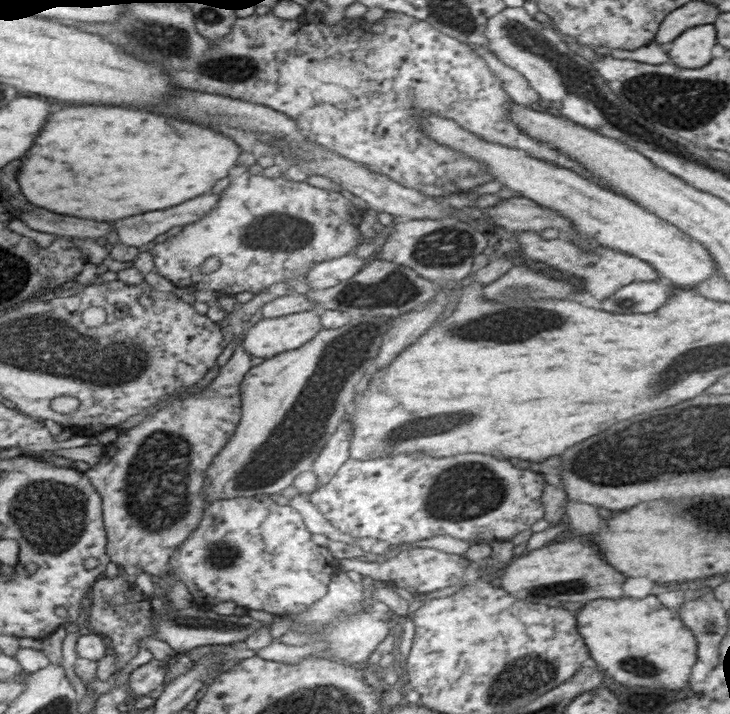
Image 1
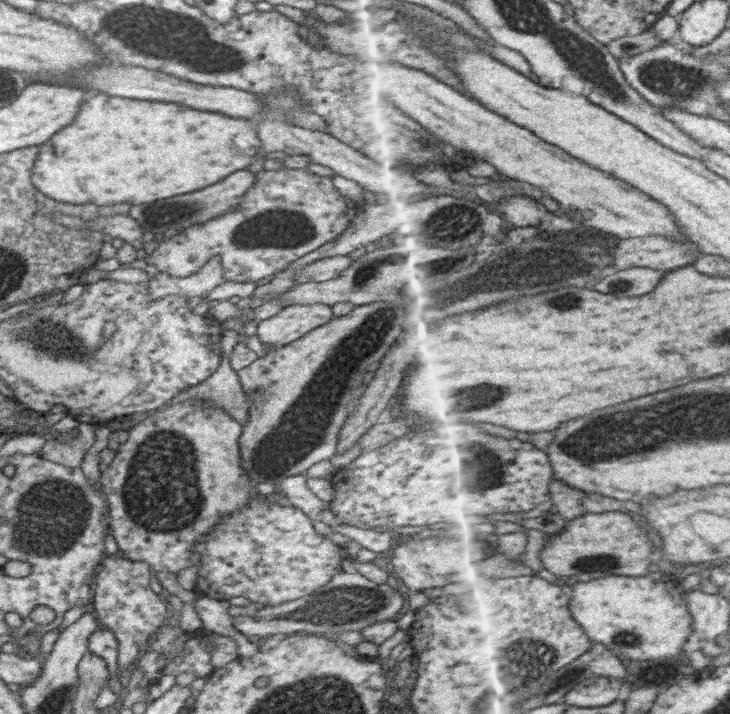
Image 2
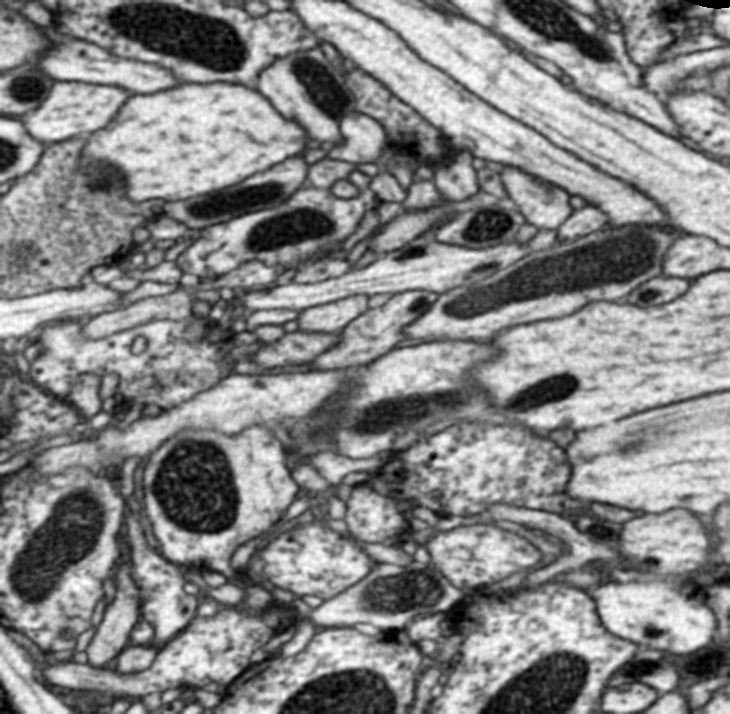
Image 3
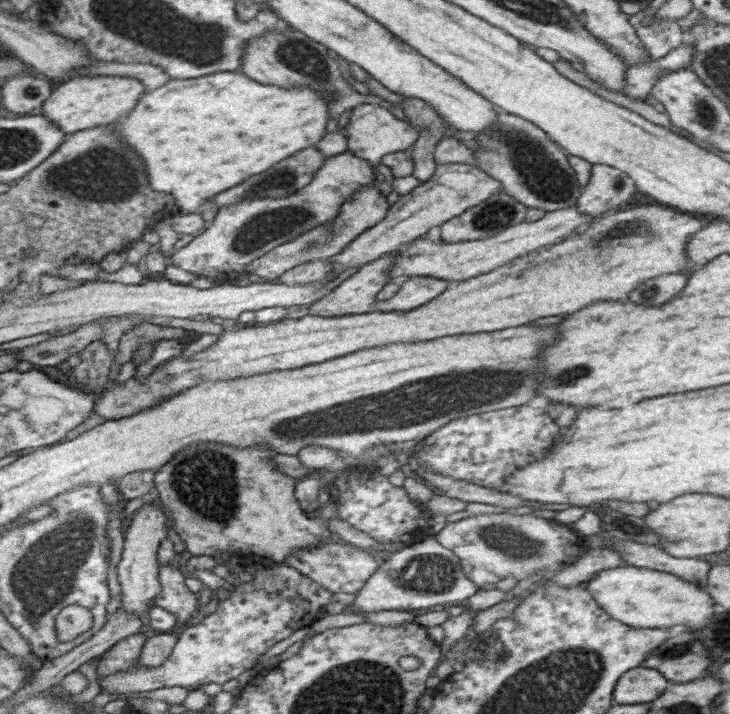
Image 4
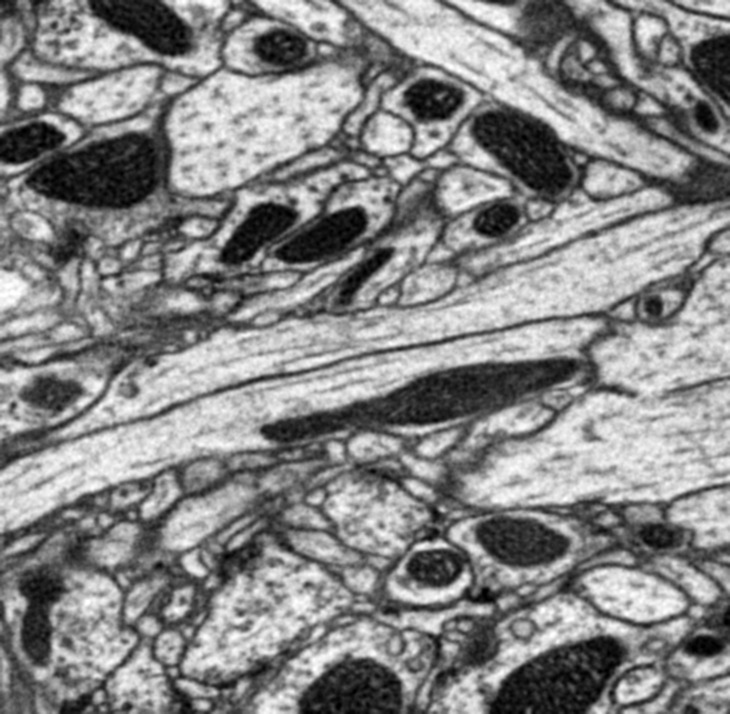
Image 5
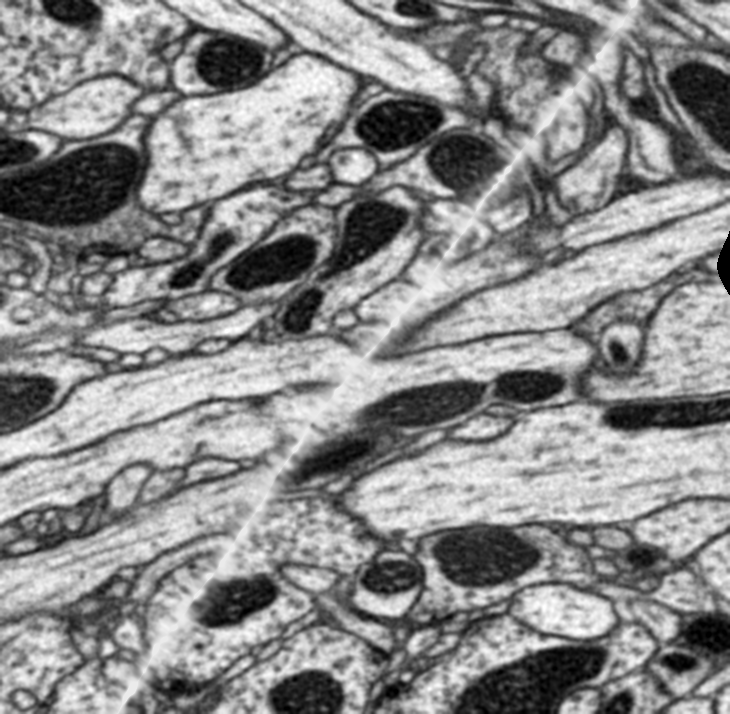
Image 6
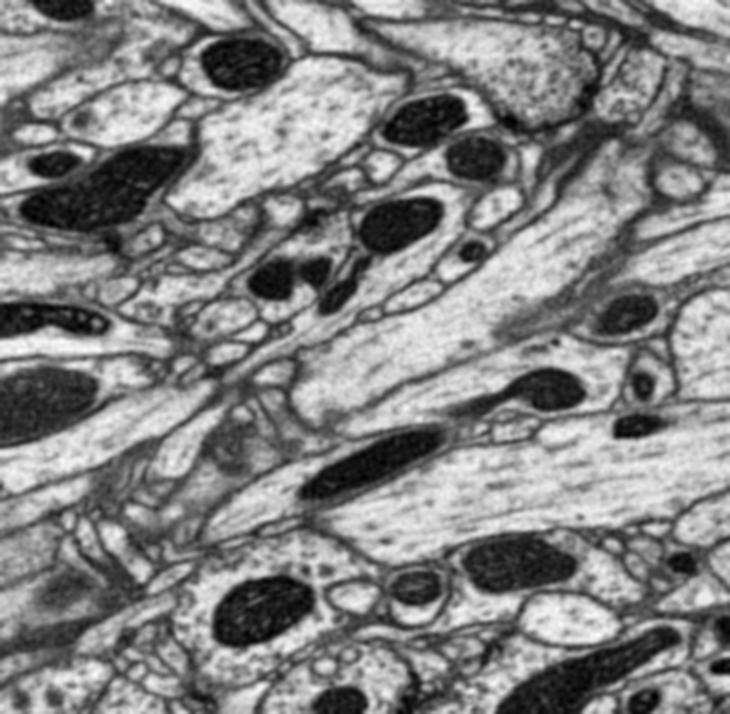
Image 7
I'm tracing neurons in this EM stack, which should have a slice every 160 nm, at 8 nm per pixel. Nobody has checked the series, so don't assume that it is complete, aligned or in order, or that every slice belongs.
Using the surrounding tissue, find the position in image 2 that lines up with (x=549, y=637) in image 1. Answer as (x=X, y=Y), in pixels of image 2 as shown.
(x=551, y=617)

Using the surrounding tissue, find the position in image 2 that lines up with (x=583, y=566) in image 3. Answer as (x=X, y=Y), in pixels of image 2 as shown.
(x=548, y=560)

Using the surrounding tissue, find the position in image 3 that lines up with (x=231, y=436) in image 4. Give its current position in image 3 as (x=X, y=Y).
(x=226, y=441)

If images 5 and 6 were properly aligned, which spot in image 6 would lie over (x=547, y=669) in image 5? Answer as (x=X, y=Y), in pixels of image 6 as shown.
(x=495, y=687)

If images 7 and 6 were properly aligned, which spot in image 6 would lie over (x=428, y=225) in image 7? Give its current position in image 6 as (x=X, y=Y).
(x=408, y=224)

